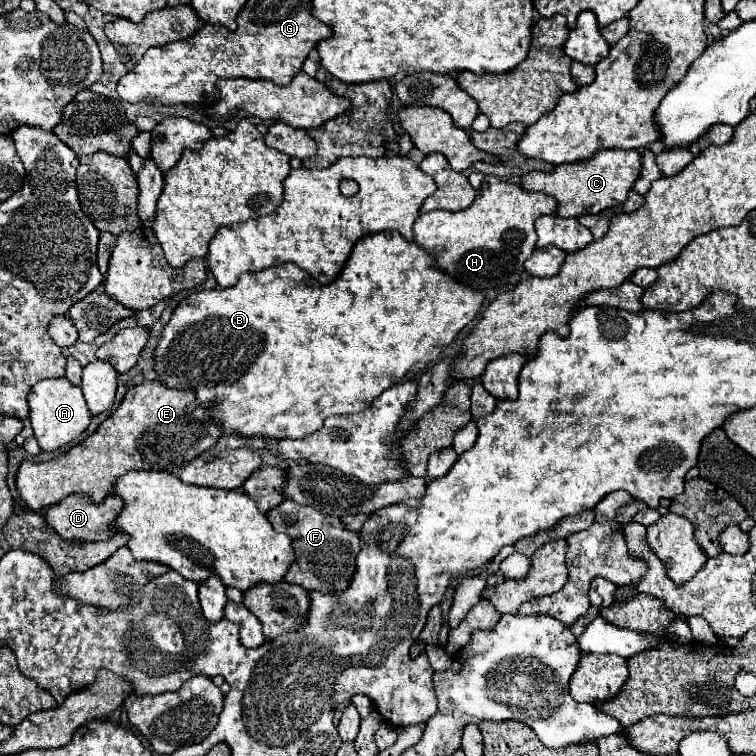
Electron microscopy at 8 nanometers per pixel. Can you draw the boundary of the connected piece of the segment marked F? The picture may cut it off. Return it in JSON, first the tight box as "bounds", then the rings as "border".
{"bounds":[267,499,361,593],"border":[[[285,499],[281,505],[267,513],[271,525],[287,533],[293,539],[293,549],[297,553],[297,561],[285,575],[287,583],[295,583],[307,591],[321,591],[321,593],[341,593],[349,587],[353,573],[355,573],[355,557],[361,551],[359,533],[347,531],[339,517],[325,515],[313,507],[299,505],[291,499]]]}

